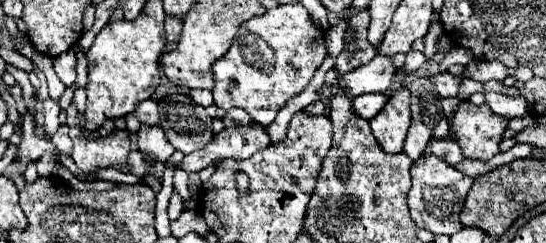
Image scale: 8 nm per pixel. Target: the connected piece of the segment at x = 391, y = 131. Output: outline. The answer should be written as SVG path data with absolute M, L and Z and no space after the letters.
M398 89L386 103L386 109L370 119L372 133L386 153L402 153L406 131L410 127L410 91Z

